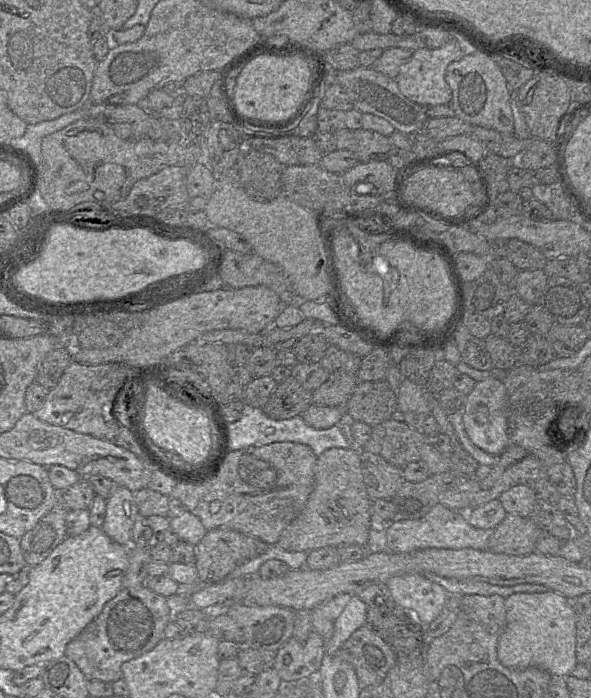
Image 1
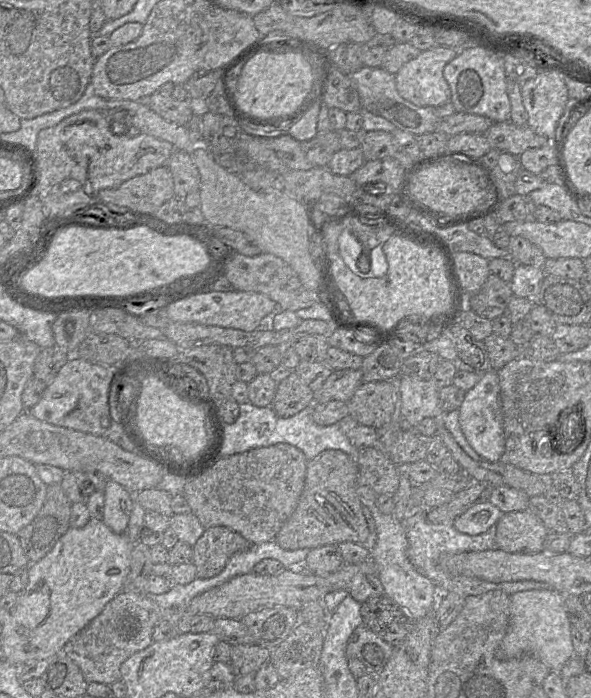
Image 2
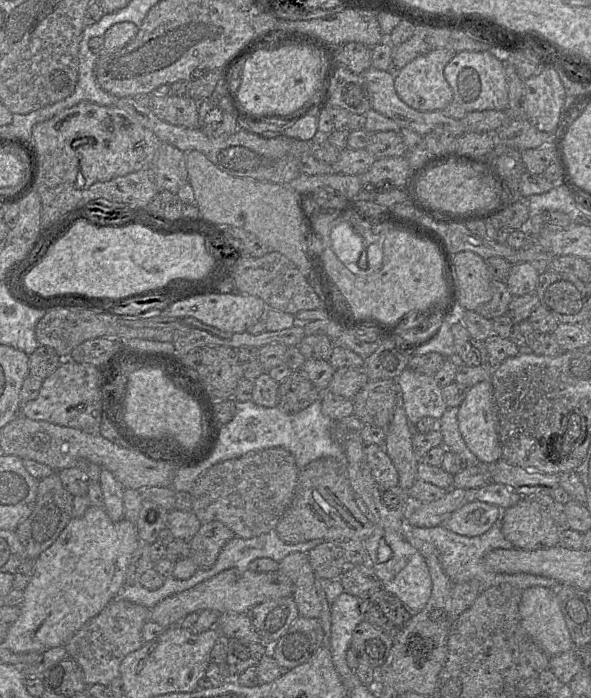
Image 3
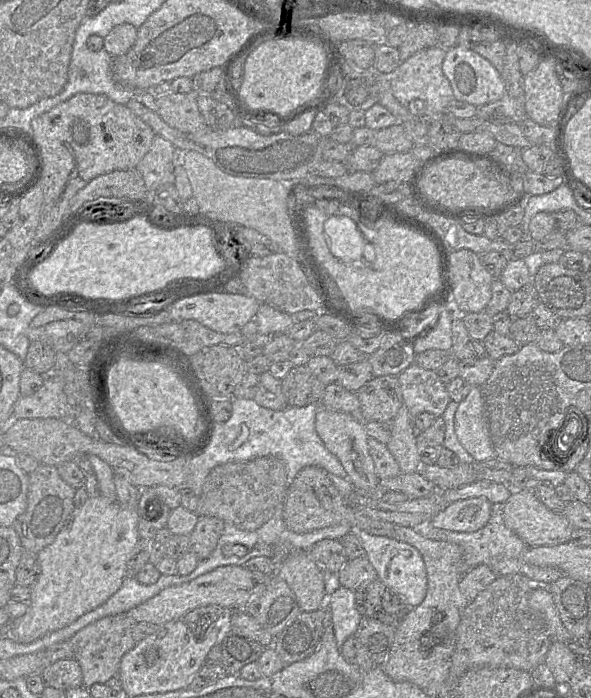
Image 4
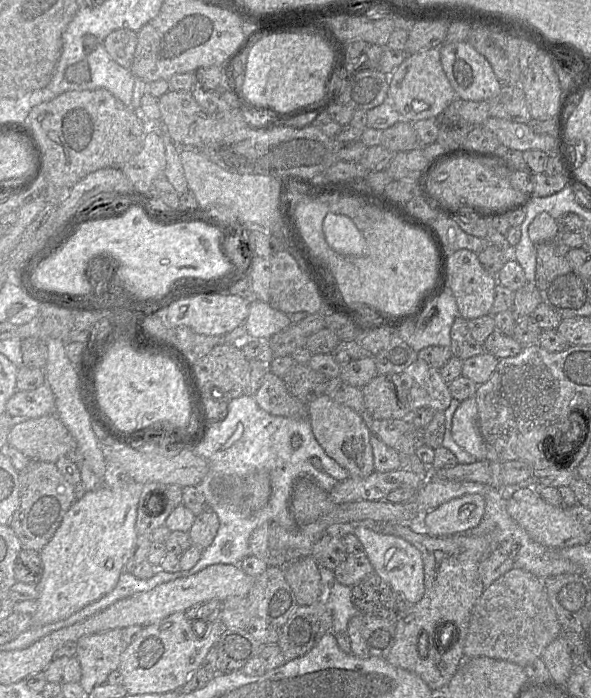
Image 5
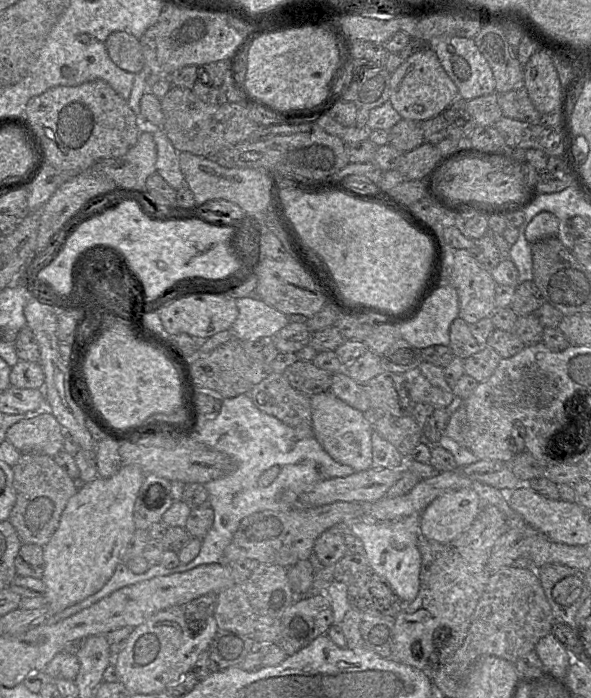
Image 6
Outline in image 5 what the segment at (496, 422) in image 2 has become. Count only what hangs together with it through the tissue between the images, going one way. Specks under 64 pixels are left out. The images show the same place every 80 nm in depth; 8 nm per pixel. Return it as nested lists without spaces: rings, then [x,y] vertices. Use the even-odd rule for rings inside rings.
[[[475,396],[460,402],[452,417],[451,433],[461,448],[477,460],[485,460],[486,446],[478,427]]]

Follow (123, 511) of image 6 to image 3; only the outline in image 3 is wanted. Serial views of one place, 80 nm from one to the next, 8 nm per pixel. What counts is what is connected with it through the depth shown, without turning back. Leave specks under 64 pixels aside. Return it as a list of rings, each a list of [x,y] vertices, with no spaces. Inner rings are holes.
[[[89,506],[82,517],[73,517],[56,541],[34,559],[34,574],[23,590],[19,617],[8,626],[3,646],[13,653],[43,653],[51,648],[65,646],[85,623],[117,597],[125,585],[127,566],[138,545],[136,524],[125,518],[112,521],[104,507]]]

